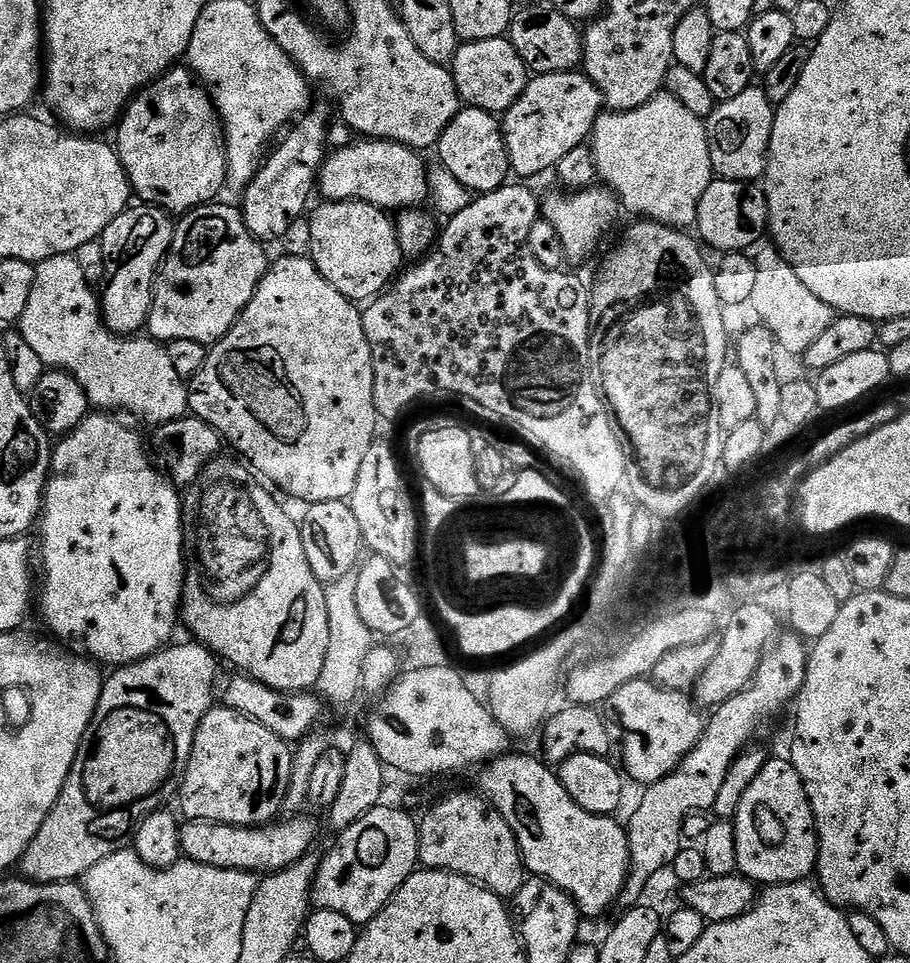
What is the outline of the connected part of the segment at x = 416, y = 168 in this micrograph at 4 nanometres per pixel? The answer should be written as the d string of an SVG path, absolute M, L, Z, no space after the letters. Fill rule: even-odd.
M367 138L357 139L357 144L348 144L331 153L325 159L324 165L320 167L320 179L318 181L318 192L325 201L330 200L361 200L372 204L376 208L385 210L416 210L420 204L429 199L428 194L428 170L429 165L419 151L414 148L407 148L393 140L369 140Z

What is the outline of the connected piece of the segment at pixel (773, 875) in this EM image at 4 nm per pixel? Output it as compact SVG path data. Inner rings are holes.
M768 758L742 796L734 817L738 848L737 873L757 886L798 884L816 870L818 841L812 807L791 759Z

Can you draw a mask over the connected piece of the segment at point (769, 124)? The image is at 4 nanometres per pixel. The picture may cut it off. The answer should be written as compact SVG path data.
M760 86L742 90L738 98L719 101L706 119L713 173L721 180L736 180L739 184L759 181L766 170L775 117L776 109Z

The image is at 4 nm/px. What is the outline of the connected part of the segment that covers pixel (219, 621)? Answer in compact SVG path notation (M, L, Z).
M236 460L210 461L187 485L182 496L182 624L196 635L193 637L199 643L216 653L221 661L229 660L243 675L279 692L308 692L315 689L318 674L322 674L322 666L326 666L326 646L330 643L325 585L320 583L314 570L310 570L310 562L306 562L299 523L292 521L291 514L267 492L269 489L257 479L253 469Z

